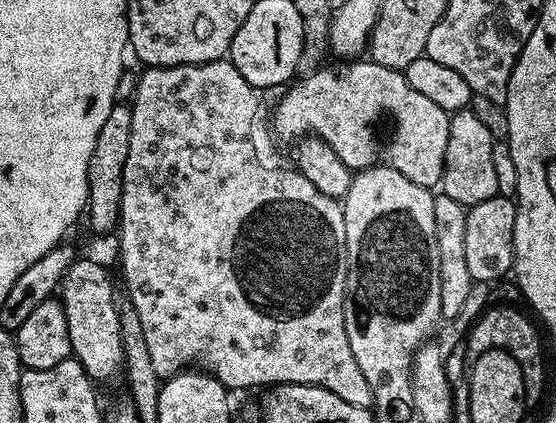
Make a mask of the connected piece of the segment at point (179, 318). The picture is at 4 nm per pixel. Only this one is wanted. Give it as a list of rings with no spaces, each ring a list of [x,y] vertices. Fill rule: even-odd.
[[[230,60],[203,62],[197,66],[150,66],[136,82],[130,105],[130,152],[126,156],[126,168],[122,180],[122,204],[120,205],[120,270],[124,273],[124,286],[128,297],[138,312],[143,335],[146,336],[150,361],[161,380],[173,378],[175,374],[192,367],[218,379],[229,391],[248,390],[251,386],[271,387],[273,384],[310,384],[321,386],[346,404],[371,407],[372,389],[350,352],[350,340],[346,340],[344,327],[344,289],[346,288],[346,224],[344,207],[337,199],[326,196],[306,180],[295,168],[279,170],[276,166],[263,166],[256,159],[256,146],[252,143],[252,125],[260,110],[260,98],[255,86],[250,85],[234,68]],[[248,214],[248,262],[242,267],[242,278],[238,274],[232,278],[237,266],[228,266],[228,250],[232,250],[232,234],[240,226],[240,218]]]

